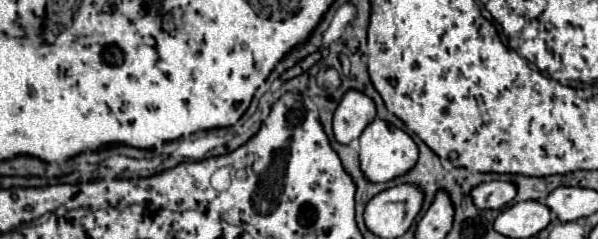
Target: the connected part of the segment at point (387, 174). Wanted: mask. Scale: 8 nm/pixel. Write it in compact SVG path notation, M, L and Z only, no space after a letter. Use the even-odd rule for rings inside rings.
M373 119L373 123L369 123L369 127L365 127L365 131L359 137L359 159L361 159L361 171L377 183L383 181L391 181L403 173L407 173L415 163L417 163L417 145L415 141L401 129L389 125L383 119Z

